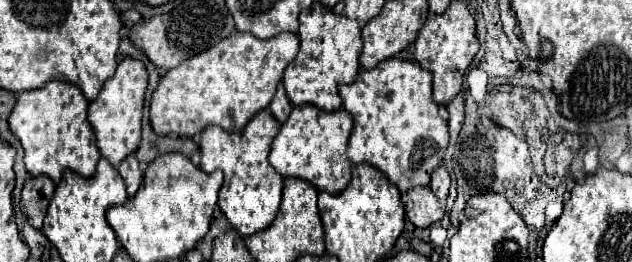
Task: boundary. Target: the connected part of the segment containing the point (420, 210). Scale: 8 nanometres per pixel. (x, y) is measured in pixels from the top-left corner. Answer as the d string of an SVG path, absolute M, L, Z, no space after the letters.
M416 186L402 194L402 204L408 220L418 228L428 228L434 222L442 220L446 214L440 200L436 200L434 192L428 186Z

